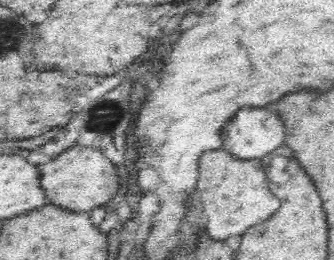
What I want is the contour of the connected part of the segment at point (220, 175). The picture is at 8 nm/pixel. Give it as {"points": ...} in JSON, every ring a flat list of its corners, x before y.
{"points":[[222,147,201,154,196,192,196,203,207,217,205,231,211,239,217,241,241,235,249,227,267,221,275,209,279,209,279,199,273,197,267,187,267,177,260,158,237,160]]}

